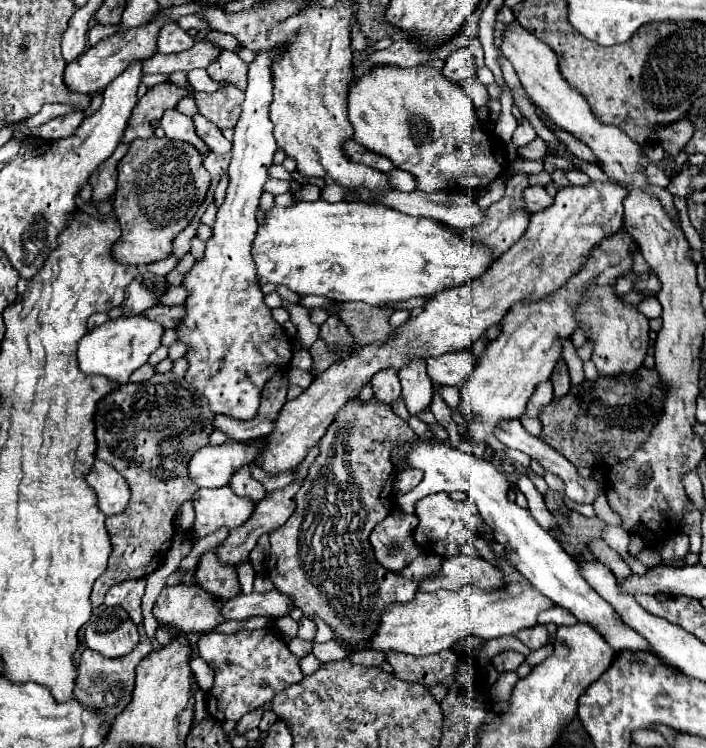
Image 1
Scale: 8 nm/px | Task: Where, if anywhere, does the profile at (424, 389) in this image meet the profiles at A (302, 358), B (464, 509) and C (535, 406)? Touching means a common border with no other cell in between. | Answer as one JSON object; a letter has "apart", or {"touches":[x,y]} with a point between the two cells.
{"A":"apart","B":"apart","C":"apart"}

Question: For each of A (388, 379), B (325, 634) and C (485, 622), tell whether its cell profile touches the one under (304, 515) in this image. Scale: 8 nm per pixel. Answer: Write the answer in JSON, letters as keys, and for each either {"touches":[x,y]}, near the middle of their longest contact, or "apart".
{"A":{"touches":[382,402]},"B":{"touches":[323,621]},"C":{"touches":[383,612]}}

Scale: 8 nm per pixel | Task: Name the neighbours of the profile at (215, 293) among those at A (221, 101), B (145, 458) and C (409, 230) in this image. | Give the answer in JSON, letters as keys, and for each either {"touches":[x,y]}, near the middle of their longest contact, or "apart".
{"A":{"touches":[240,110]},"B":{"touches":[202,394]},"C":{"touches":[252,255]}}

